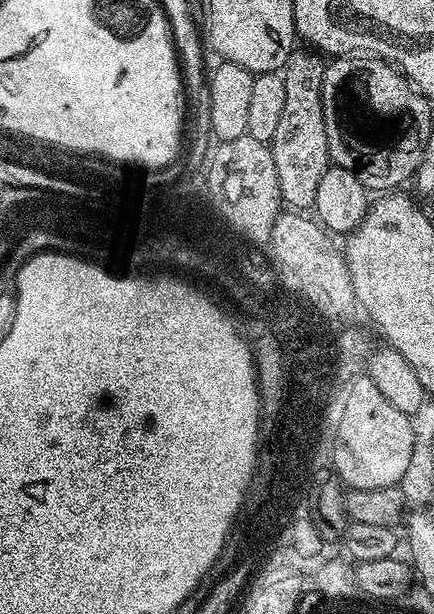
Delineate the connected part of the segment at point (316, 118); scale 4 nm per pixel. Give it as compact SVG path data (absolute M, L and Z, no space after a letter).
M296 48L287 57L281 71L285 80L285 105L277 123L277 132L273 132L269 145L283 202L299 212L303 212L306 206L307 209L314 207L317 184L321 184L321 176L331 162L323 111L324 65L324 59L314 49Z

